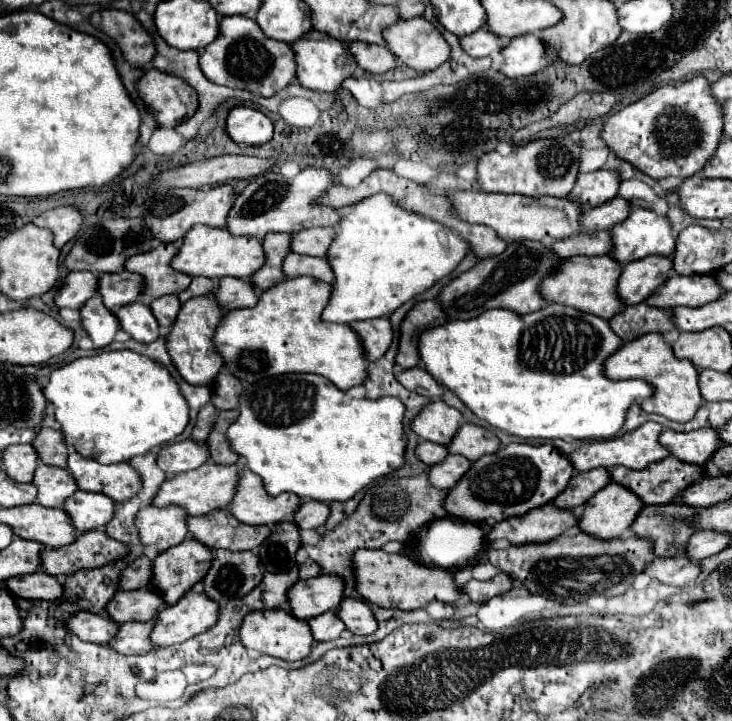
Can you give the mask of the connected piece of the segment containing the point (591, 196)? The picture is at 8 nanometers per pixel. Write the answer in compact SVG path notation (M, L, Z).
M598 169L592 173L584 173L578 175L578 181L572 189L572 193L568 195L568 199L578 201L582 205L602 205L610 199L614 199L618 195L622 177L620 171L616 169Z

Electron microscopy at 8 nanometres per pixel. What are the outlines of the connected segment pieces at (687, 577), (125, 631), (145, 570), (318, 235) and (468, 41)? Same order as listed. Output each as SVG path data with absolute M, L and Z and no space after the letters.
M686 555L682 557L654 557L654 561L646 567L650 577L668 583L668 585L678 585L678 587L688 587L692 585L698 575L702 573L700 563L690 561Z
M154 621L122 623L118 635L110 641L110 647L124 655L152 653L154 645L150 645L150 629L154 629Z
M142 555L122 571L120 589L138 589L150 585L150 575L152 575L152 561L146 555Z
M332 227L304 229L292 235L292 251L312 257L326 257L326 249L330 249L330 241L334 241Z
M484 27L466 37L460 37L460 41L462 41L462 49L466 49L466 53L470 53L472 57L486 57L504 47L502 39Z

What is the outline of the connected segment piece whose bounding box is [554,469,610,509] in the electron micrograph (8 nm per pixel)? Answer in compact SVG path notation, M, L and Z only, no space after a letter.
M592 469L586 473L576 473L568 487L554 499L554 505L560 509L582 507L594 493L610 483L610 473L606 469Z

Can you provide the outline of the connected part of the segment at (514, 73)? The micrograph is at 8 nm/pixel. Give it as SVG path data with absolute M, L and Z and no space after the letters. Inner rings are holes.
M526 33L506 41L506 49L502 49L504 63L500 73L506 77L524 77L534 75L548 63L548 49L538 35Z

